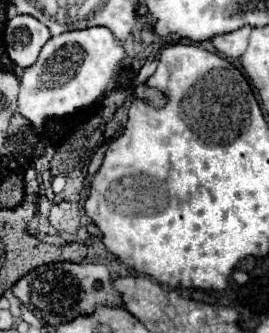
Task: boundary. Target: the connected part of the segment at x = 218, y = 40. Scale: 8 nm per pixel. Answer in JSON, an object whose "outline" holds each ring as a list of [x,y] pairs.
{"outline":[[[248,25],[246,27],[240,27],[236,31],[230,31],[230,33],[224,33],[224,35],[216,35],[212,37],[212,45],[216,47],[218,53],[230,57],[230,59],[238,59],[244,51],[246,51],[246,45],[248,45]]]}

